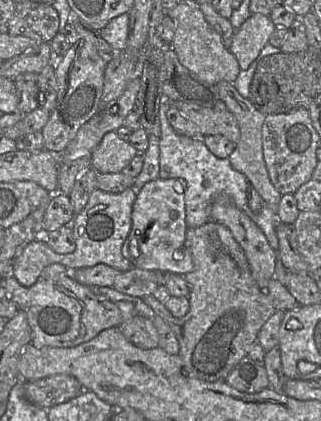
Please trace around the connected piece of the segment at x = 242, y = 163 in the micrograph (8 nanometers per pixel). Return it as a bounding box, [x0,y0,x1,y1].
[215,81,282,209]

